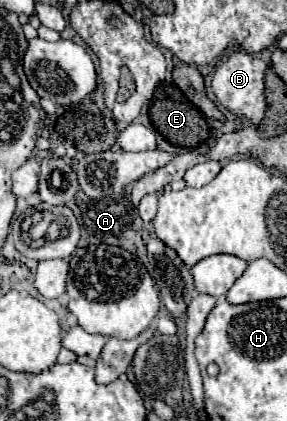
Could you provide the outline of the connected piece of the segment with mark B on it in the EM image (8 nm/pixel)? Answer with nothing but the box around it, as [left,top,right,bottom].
[212,53,266,125]

